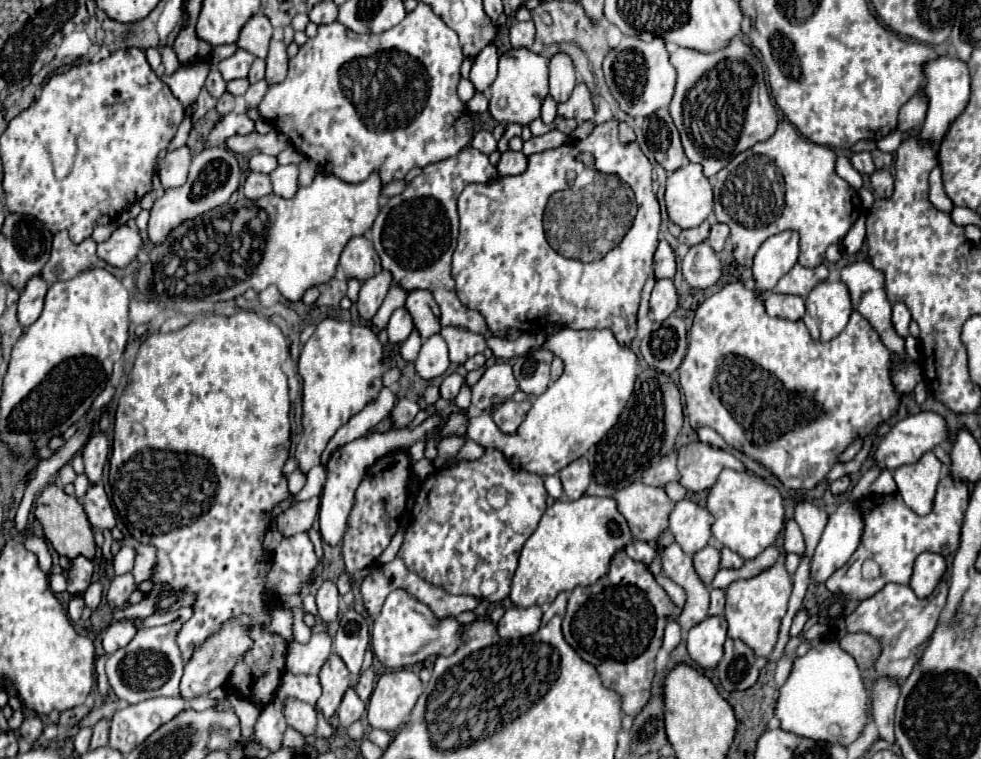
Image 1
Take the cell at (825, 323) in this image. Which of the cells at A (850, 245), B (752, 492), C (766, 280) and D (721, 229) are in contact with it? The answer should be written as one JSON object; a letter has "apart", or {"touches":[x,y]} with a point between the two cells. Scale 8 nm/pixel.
{"A":"apart","B":"apart","C":"apart","D":"apart"}

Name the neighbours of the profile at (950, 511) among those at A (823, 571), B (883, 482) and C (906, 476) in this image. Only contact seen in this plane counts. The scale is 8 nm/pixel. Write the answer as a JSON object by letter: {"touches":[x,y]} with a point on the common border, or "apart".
{"A":{"touches":[862,524]},"B":{"touches":[883,494]},"C":{"touches":[932,501]}}

